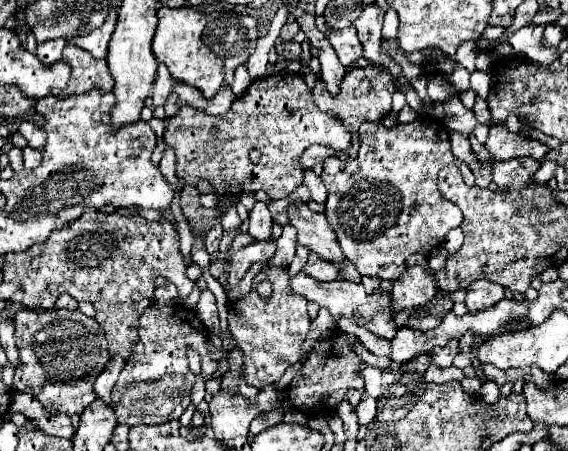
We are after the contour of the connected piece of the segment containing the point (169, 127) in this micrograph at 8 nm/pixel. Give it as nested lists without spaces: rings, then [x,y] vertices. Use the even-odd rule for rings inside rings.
[[[282,73],[276,77],[268,79],[256,79],[250,83],[246,93],[242,93],[230,107],[230,111],[222,117],[212,117],[204,115],[202,111],[196,111],[194,107],[180,107],[180,111],[166,119],[166,129],[164,129],[164,141],[174,149],[176,153],[176,175],[184,177],[188,185],[194,185],[198,179],[206,179],[214,185],[218,193],[228,193],[228,195],[238,195],[240,191],[266,191],[270,199],[284,199],[292,195],[300,185],[302,185],[302,163],[300,157],[302,153],[318,143],[332,147],[334,151],[348,151],[350,149],[350,131],[332,113],[320,111],[316,107],[312,93],[300,73]],[[258,149],[262,153],[260,161],[254,165],[248,155],[250,151]]]

